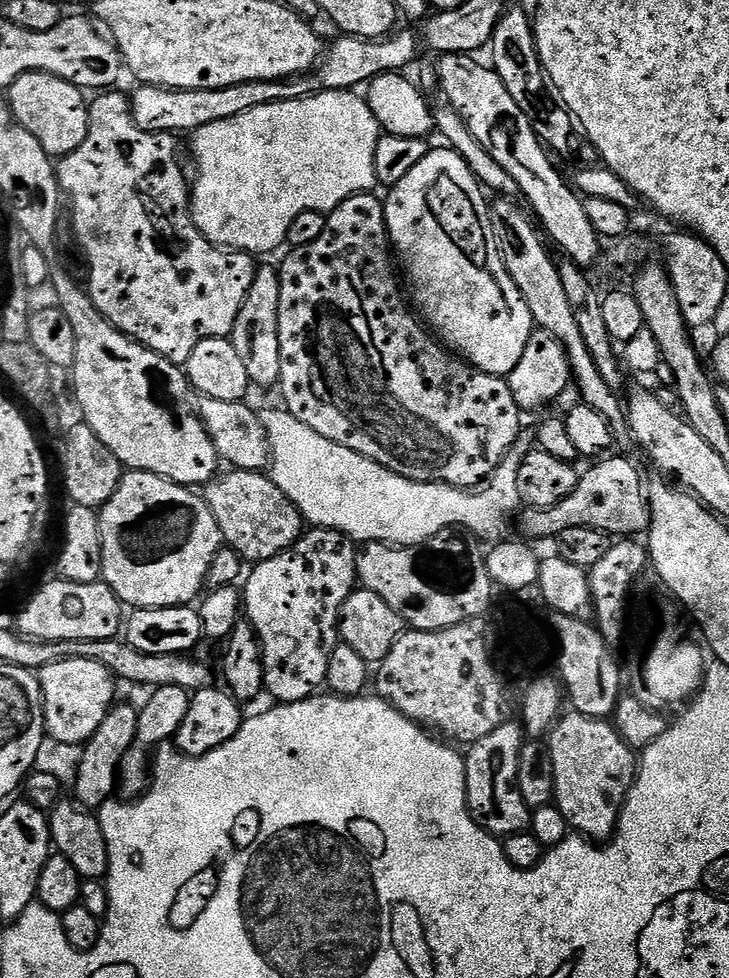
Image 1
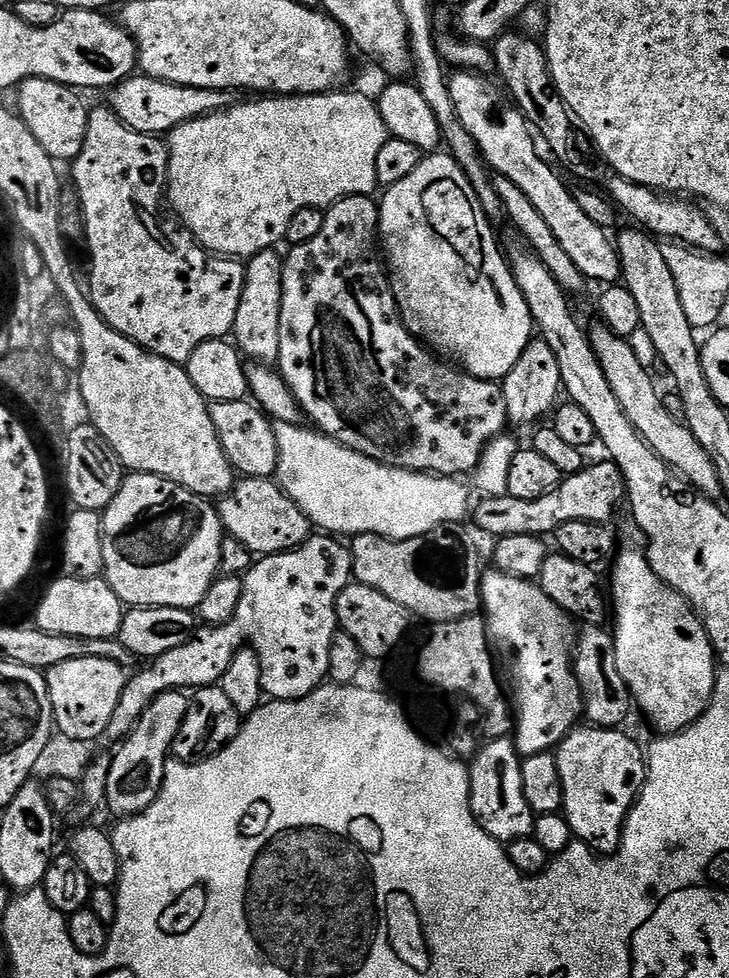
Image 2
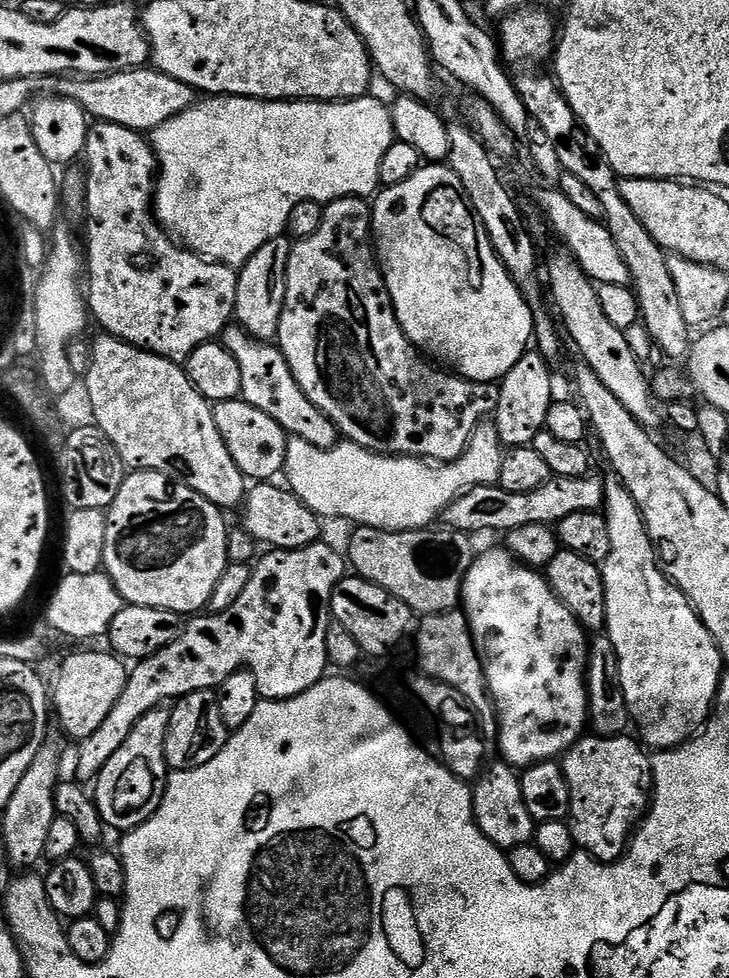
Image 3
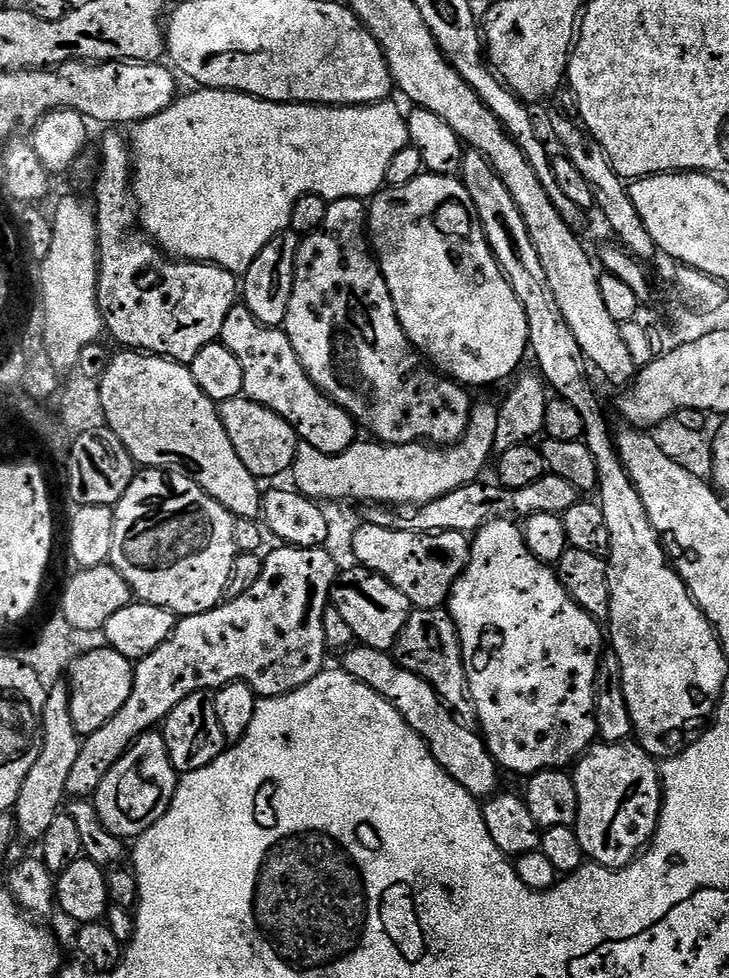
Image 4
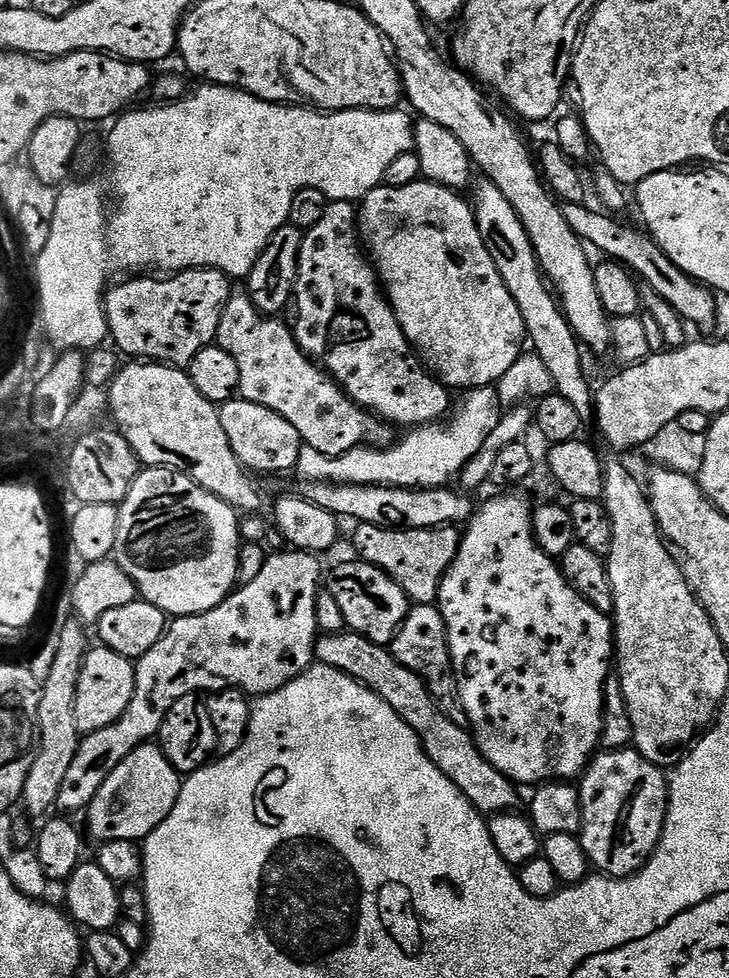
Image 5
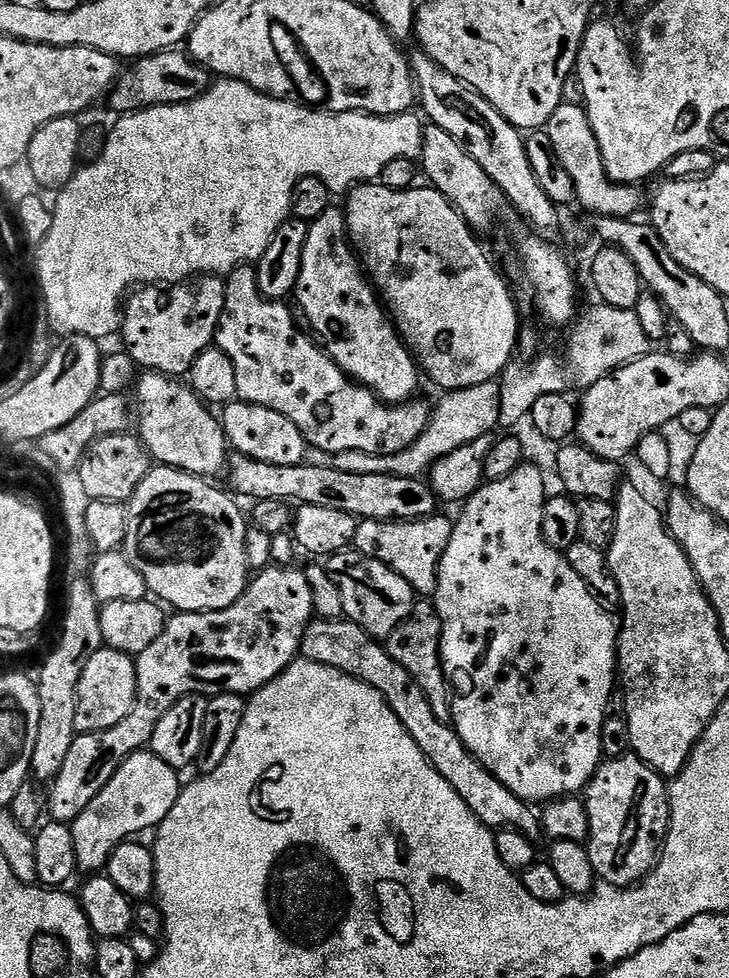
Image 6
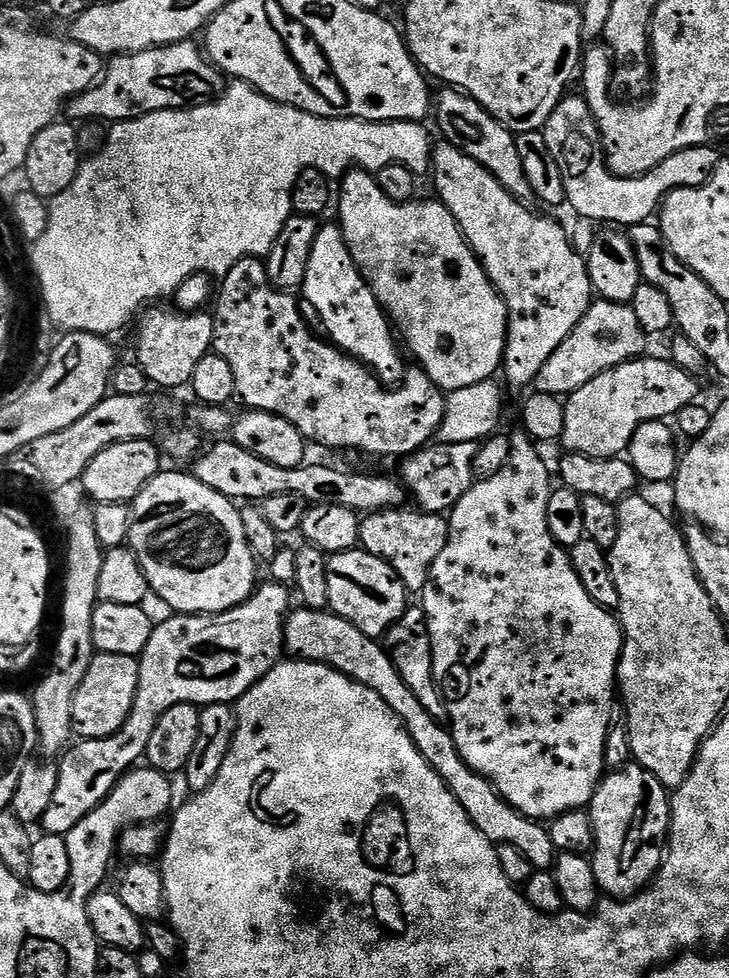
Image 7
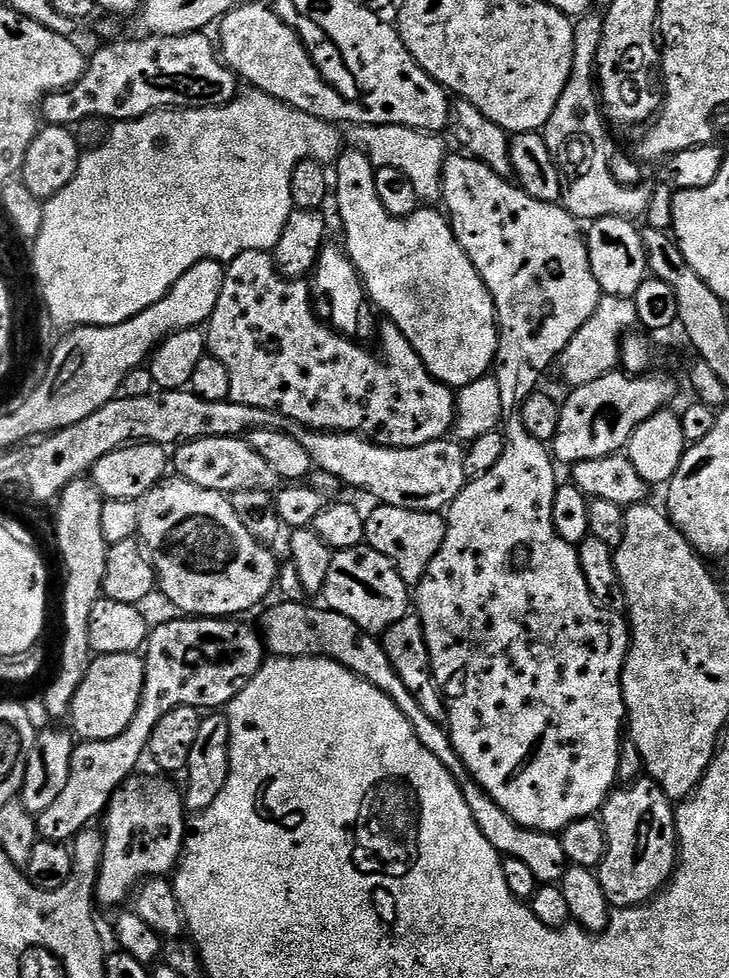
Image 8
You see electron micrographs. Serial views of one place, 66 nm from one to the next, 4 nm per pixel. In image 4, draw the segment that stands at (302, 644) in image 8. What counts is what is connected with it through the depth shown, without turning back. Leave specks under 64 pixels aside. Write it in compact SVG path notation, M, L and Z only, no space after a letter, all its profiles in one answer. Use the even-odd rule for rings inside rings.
M357 643L355 646L347 649L343 653L344 661L342 667L344 671L354 677L358 682L370 686L398 714L404 716L404 721L412 727L422 739L427 742L428 749L433 758L472 796L477 798L491 798L497 795L502 777L502 769L496 763L496 759L488 753L488 745L485 744L483 735L479 731L467 728L464 724L459 724L455 720L453 709L441 700L440 695L426 682L426 678L418 678L418 674L410 674L399 662L396 661L395 655L374 650L370 646Z

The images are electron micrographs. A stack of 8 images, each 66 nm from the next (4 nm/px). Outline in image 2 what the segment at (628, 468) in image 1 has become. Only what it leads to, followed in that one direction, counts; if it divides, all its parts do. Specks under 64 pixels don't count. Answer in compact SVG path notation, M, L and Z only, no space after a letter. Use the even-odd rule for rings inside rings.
M611 462L604 464L589 463L581 472L561 479L560 485L550 494L542 498L527 500L513 496L485 495L480 505L475 505L476 524L484 532L489 532L492 538L509 536L510 534L530 534L541 538L551 537L566 522L598 522L608 524L615 514L616 507L623 505L626 500L624 479L618 466Z

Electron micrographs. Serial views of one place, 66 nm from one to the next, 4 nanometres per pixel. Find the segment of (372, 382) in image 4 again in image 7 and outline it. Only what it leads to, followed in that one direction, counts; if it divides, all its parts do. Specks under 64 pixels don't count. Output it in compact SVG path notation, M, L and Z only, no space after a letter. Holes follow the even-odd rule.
M339 223L320 224L318 234L314 238L314 246L310 250L310 262L306 266L306 278L302 285L303 292L309 306L316 311L321 326L328 331L327 339L340 351L359 360L385 386L395 386L403 380L406 363L404 364L403 358L400 357L401 345L394 335L393 325L377 302L372 287L365 282L360 268L354 262Z

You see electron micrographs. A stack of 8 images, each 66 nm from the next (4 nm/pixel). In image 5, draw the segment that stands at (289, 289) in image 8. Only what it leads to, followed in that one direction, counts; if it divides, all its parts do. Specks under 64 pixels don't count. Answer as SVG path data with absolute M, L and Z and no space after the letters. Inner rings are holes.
M246 294L229 296L222 310L222 318L218 322L215 343L226 350L238 362L238 378L240 379L239 395L258 406L266 406L266 410L274 410L274 414L282 414L294 430L298 430L301 441L307 447L318 450L318 454L341 456L355 448L390 448L394 443L393 425L380 419L379 416L359 408L345 394L339 384L328 375L313 357L303 352L297 342L293 329L288 328L280 318L266 318L264 313L257 312L254 302Z

